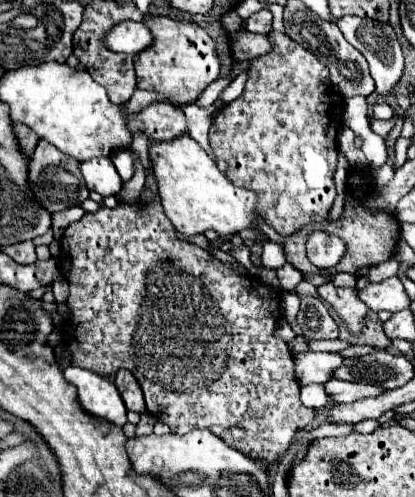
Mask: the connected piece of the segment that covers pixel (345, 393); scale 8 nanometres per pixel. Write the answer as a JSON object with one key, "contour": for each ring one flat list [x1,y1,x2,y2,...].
{"contour":[[336,378,326,382,324,386,326,386,326,392,332,396,334,402,356,402,356,400,364,400,364,398,376,398,376,396,386,392,382,386,352,384,352,382,336,380]]}

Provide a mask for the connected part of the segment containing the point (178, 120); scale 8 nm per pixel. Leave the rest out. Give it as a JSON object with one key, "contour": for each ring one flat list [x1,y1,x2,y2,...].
{"contour":[[150,104,138,114,130,116,130,132,144,132,156,142,170,142,178,134,188,134,186,116,180,108,170,104]]}

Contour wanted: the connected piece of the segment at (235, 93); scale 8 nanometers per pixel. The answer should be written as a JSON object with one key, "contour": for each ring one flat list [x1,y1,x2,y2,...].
{"contour":[[244,70,225,88,225,90,222,92,222,94,220,94,215,102,218,108,229,104,232,102,232,100,235,100,242,94,245,83,247,81,247,77,247,70]]}

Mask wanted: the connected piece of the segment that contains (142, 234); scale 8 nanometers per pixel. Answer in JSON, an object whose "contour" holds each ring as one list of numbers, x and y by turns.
{"contour":[[148,170,146,176,146,186,142,190,142,198,138,202,126,204,120,202,116,208,106,208,100,206,98,212,94,214,84,214,82,220,72,222,62,240,60,240,60,256,58,264,64,274,64,278,70,284,70,296,68,296,68,310,70,310,69,325,66,325,64,333,68,335,68,352,72,354,72,366,80,366,86,370,92,370,100,376,114,376,118,370,126,368,130,370,146,398,146,410,160,422,168,424,174,434,186,434,196,428,210,428,218,438,222,438,228,446,236,448,238,452,250,456,250,458,260,458,260,462,270,468,292,444,294,436,304,430,320,410,308,408,300,400,300,384,294,378,294,358,292,352,288,350,286,342,274,336,276,328,276,318,280,310,280,296,274,292,270,286,262,286,254,276,240,276,236,274,230,266,222,264,216,260,210,252,198,248,192,242,180,240,176,228,170,224,166,218,160,200,146,200,144,196,156,194,156,180,154,180,154,170]]}

